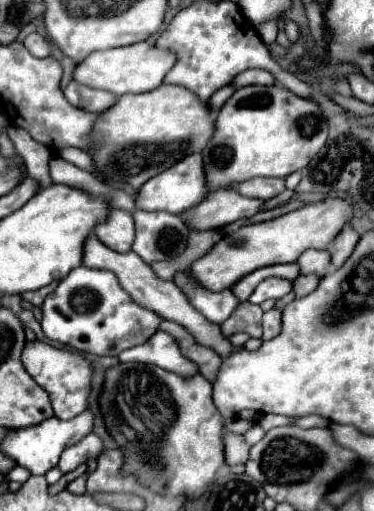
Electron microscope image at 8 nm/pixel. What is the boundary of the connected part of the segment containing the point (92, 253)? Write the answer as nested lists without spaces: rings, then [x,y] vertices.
[[[89,234],[89,238],[85,240],[85,246],[83,246],[83,264],[89,266],[89,268],[113,272],[113,274],[117,276],[121,288],[123,288],[137,304],[141,304],[143,308],[153,310],[155,314],[159,314],[159,316],[165,318],[165,320],[171,320],[171,322],[183,326],[189,334],[195,336],[195,340],[197,340],[199,344],[203,344],[203,346],[207,346],[207,348],[213,348],[221,358],[227,358],[227,356],[233,354],[235,348],[233,348],[233,344],[231,344],[229,340],[225,340],[221,328],[219,328],[217,324],[209,322],[205,316],[201,316],[201,312],[197,312],[197,310],[191,306],[187,294],[181,292],[181,288],[177,288],[177,284],[175,284],[173,280],[169,280],[169,282],[159,280],[159,278],[153,274],[151,266],[145,264],[145,262],[141,260],[141,256],[137,256],[135,252],[119,254],[119,252],[107,248],[95,234]]]

